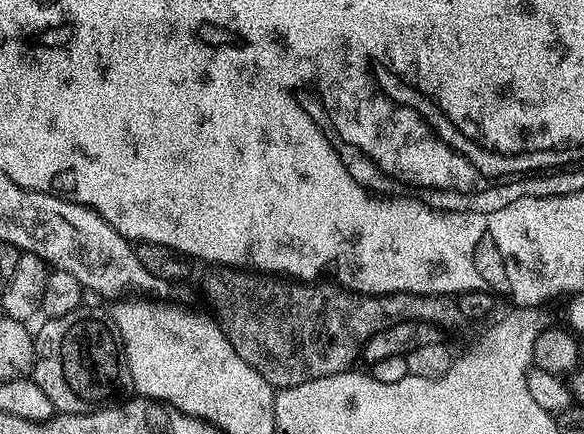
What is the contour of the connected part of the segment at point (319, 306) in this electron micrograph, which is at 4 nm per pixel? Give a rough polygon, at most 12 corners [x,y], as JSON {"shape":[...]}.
{"shape":[[215,266],[218,327],[275,389],[351,370],[407,321],[463,322],[452,295],[362,295]]}

